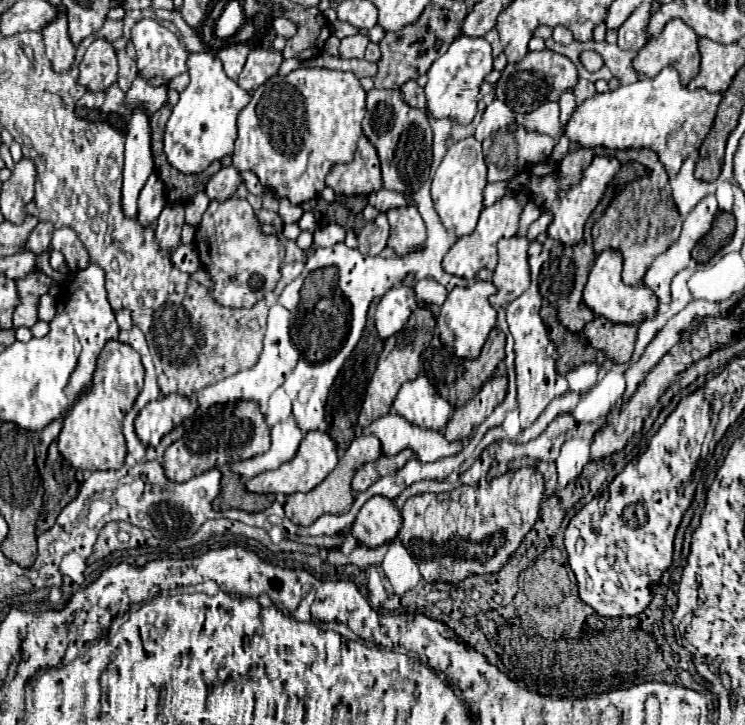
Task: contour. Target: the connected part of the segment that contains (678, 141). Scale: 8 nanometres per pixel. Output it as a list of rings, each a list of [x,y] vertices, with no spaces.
[[[666,67],[656,77],[640,77],[636,83],[584,99],[562,127],[562,137],[586,149],[652,149],[668,175],[676,177],[684,159],[697,151],[708,135],[720,99],[720,93],[688,91],[674,67]]]

